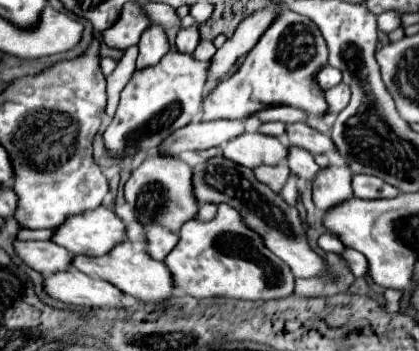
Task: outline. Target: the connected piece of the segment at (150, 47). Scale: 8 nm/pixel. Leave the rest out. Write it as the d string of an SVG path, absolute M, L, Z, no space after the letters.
M151 25L141 35L139 41L139 57L137 67L149 67L159 63L159 59L169 51L169 41L165 35L165 29L161 25Z

